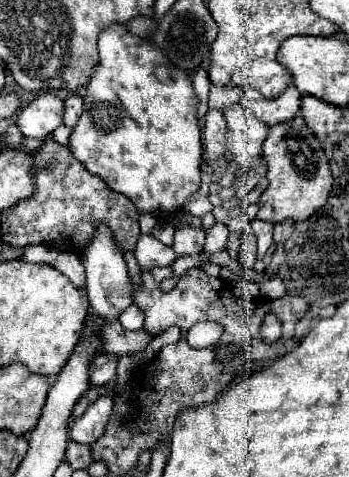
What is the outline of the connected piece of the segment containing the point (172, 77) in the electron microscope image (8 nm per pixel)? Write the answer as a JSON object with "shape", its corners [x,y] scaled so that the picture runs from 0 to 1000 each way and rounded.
{"shape":[[[315,52],[304,57],[287,78],[281,78],[281,107],[287,107],[287,128],[246,178],[246,195],[241,195],[241,237],[235,245],[223,249],[218,266],[206,270],[201,279],[201,317],[206,325],[246,346],[246,354],[281,371],[298,375],[298,384],[332,400],[332,405],[350,405],[361,413],[378,417],[378,426],[390,430],[390,438],[401,447],[436,447],[447,453],[450,465],[473,470],[493,455],[499,455],[521,436],[527,426],[567,400],[573,392],[573,342],[579,342],[579,275],[573,275],[573,262],[567,262],[567,203],[556,195],[556,182],[550,182],[550,166],[539,157],[539,149],[527,145],[510,145],[490,136],[476,122],[476,115],[464,111],[464,103],[441,90],[436,78],[395,78],[384,69],[372,69],[355,52]]]}

